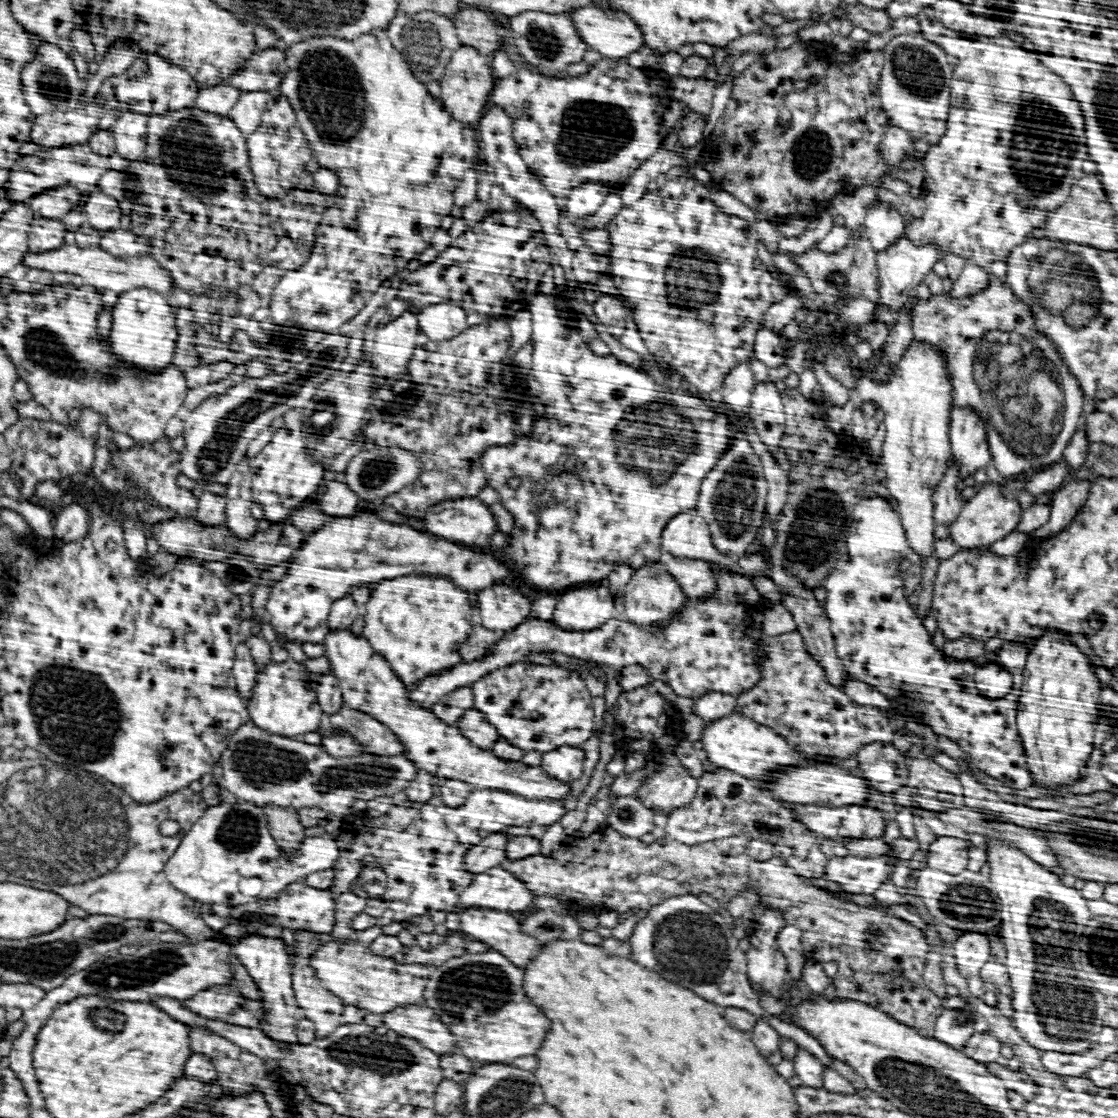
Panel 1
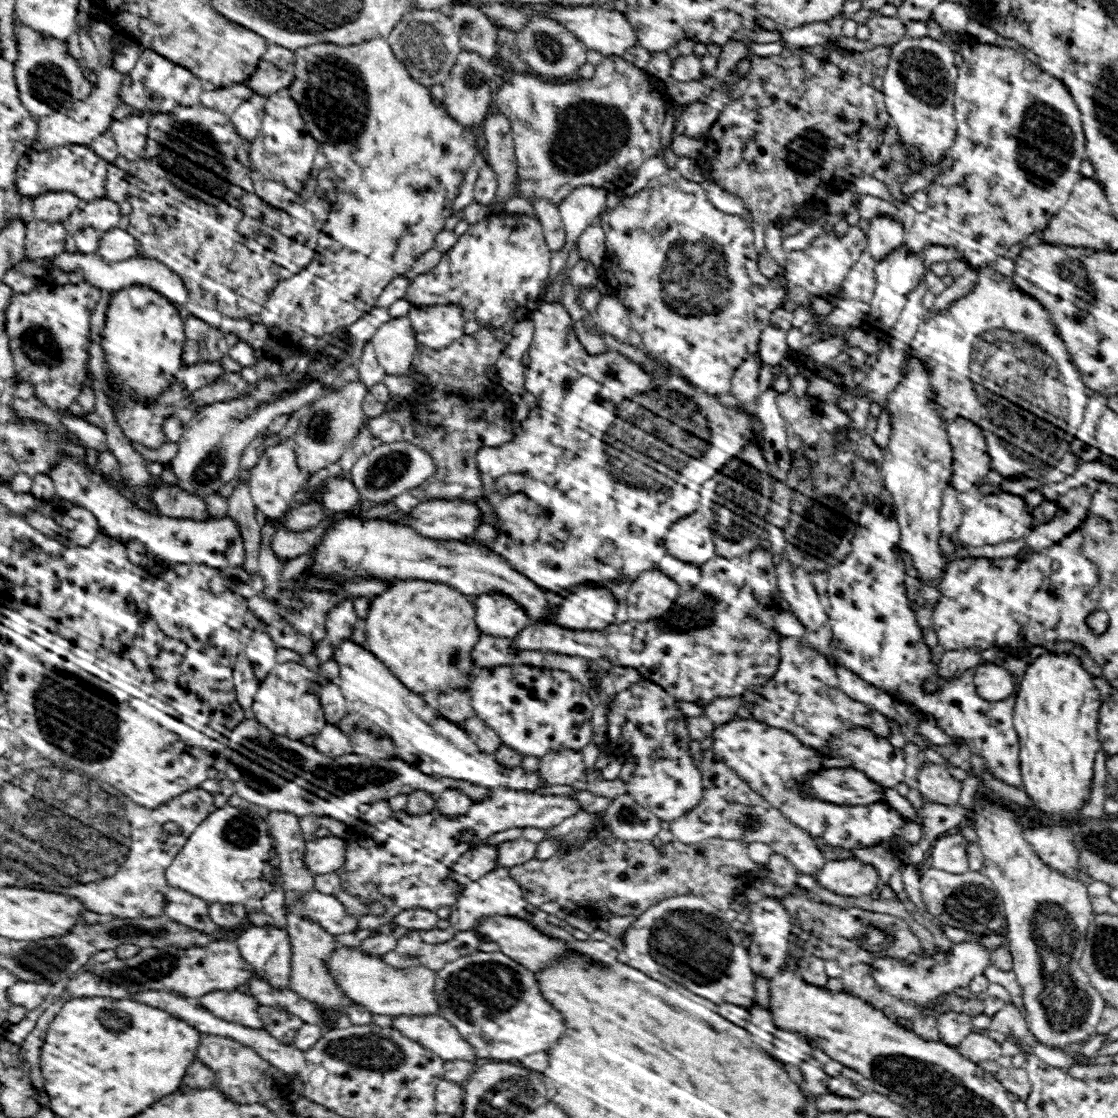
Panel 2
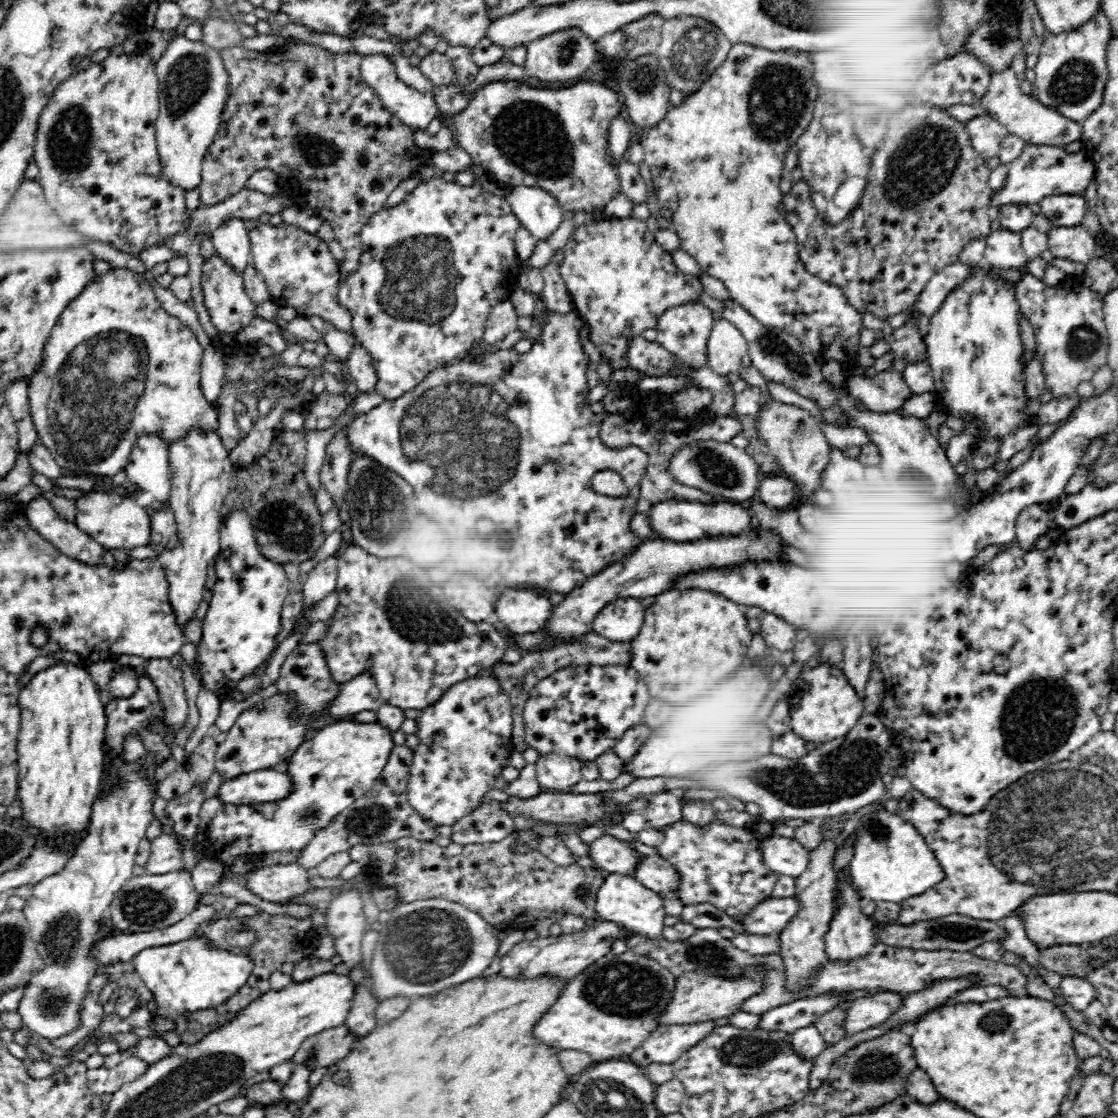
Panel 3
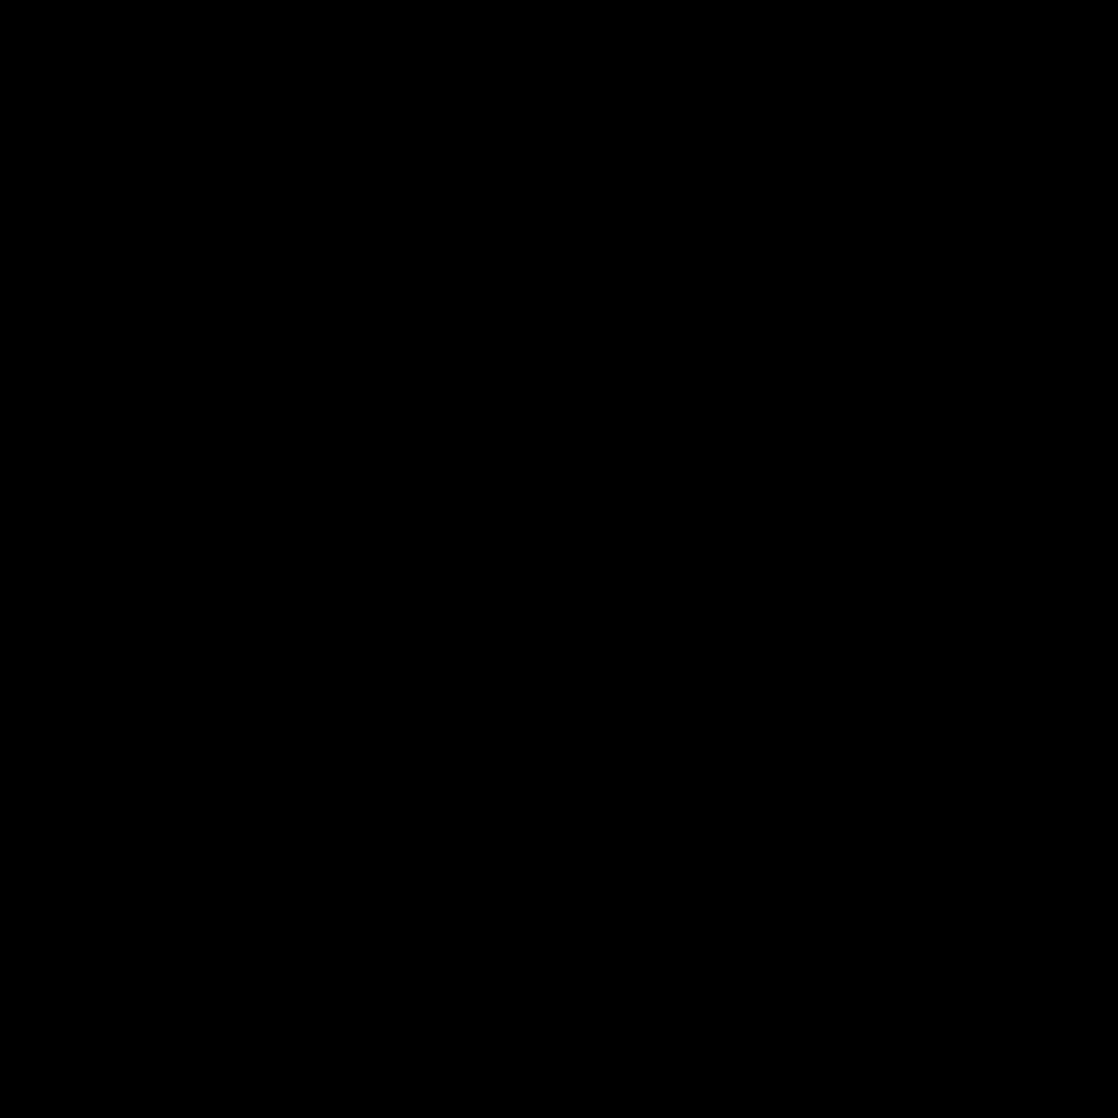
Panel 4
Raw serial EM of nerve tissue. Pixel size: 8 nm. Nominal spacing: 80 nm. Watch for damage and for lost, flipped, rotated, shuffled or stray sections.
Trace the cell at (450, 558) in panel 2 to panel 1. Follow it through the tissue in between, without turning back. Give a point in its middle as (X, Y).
(358, 550)

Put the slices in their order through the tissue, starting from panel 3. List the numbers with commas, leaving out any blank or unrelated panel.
3, 2, 1

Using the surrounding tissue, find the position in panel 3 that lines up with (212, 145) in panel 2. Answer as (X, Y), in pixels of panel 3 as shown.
(905, 145)

